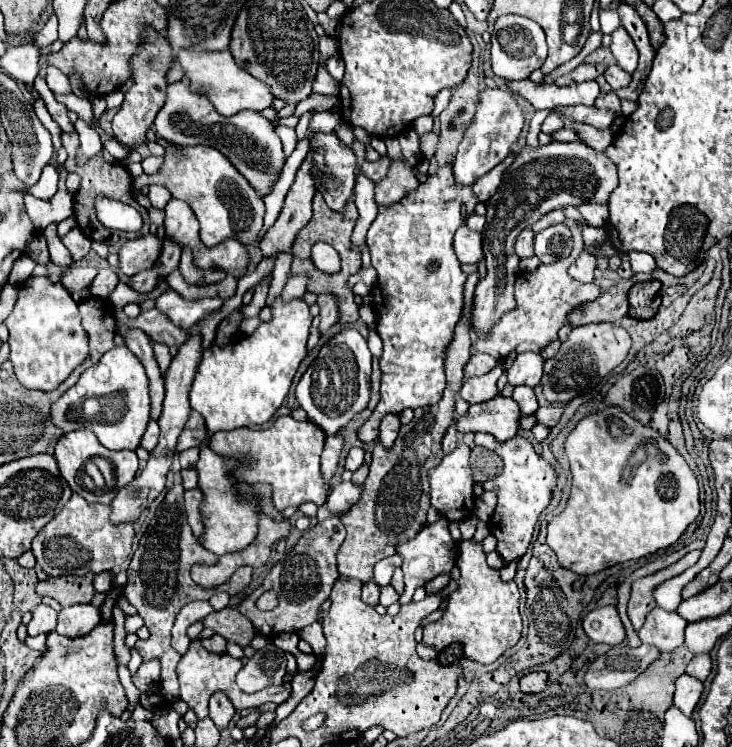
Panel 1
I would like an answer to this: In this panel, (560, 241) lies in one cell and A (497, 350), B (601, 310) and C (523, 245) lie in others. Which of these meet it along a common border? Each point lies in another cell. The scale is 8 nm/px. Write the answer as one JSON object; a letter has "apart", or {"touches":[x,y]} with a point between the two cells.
{"A":{"touches":[571,250]},"B":"apart","C":{"touches":[533,244]}}

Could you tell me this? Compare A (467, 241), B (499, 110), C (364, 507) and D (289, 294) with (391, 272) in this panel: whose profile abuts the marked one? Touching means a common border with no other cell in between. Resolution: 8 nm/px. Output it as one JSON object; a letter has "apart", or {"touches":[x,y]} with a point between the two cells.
{"A":{"touches":[453,245]},"B":{"touches":[479,177]},"C":{"touches":[447,349]},"D":"apart"}

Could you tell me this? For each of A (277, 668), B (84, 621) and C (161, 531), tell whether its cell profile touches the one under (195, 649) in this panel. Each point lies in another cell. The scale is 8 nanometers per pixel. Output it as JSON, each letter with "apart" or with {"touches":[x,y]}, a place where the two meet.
{"A":{"touches":[254,692]},"B":"apart","C":{"touches":[177,677]}}

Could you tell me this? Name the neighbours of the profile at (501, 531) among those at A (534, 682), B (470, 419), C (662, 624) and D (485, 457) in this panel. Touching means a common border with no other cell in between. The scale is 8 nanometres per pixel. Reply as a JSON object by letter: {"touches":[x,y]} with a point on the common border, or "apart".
{"A":"apart","B":{"touches":[504,441]},"C":"apart","D":{"touches":[494,453]}}

